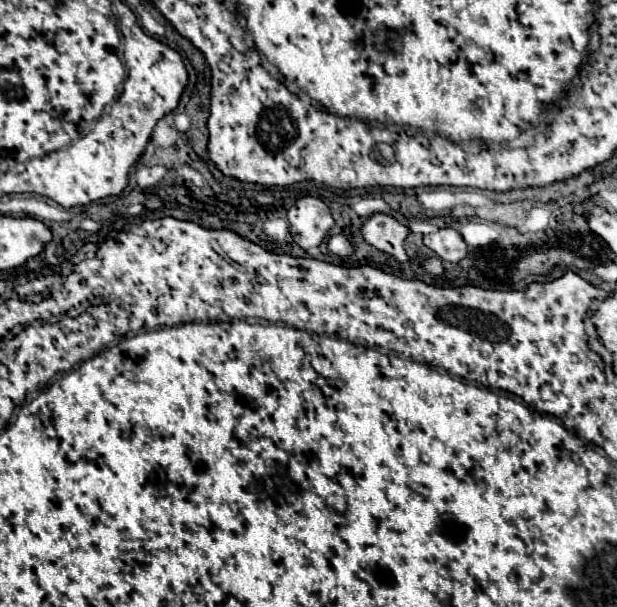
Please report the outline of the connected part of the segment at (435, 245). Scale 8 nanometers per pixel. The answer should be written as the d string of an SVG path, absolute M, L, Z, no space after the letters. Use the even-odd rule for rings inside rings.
M440 228L434 234L424 236L424 246L428 246L436 256L446 262L460 262L466 256L466 242L454 228Z

